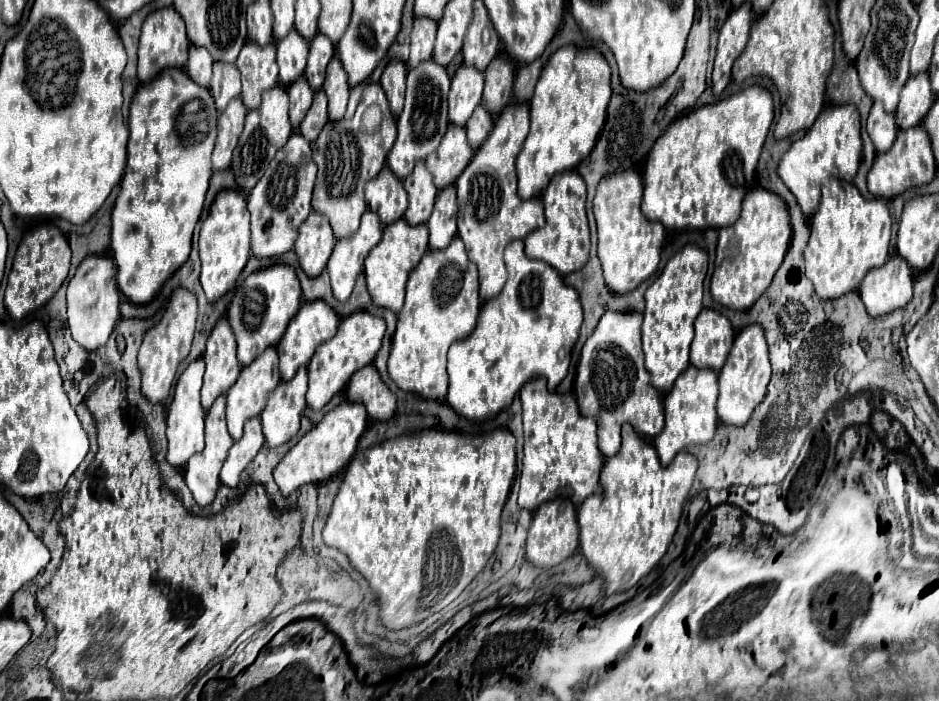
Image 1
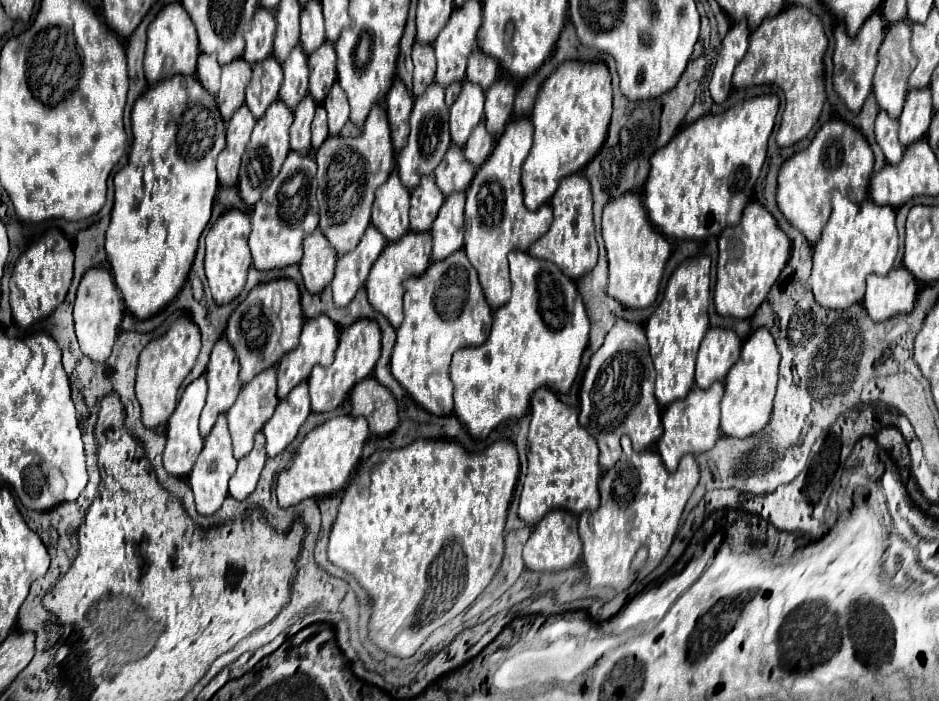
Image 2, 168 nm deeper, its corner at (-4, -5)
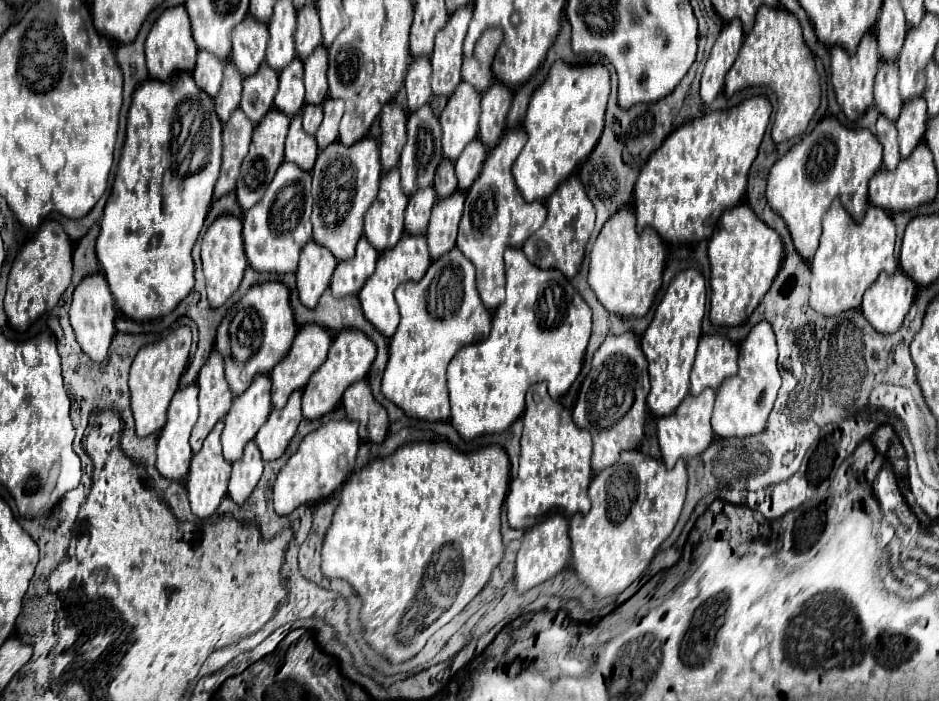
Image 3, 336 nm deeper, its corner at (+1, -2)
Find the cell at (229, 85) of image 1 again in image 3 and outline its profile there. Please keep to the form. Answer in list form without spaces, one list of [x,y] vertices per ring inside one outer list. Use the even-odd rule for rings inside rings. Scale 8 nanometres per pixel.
[[[225,61],[223,65],[223,85],[219,95],[215,97],[215,111],[223,123],[227,123],[233,109],[239,107],[241,101],[241,85],[243,77],[237,73],[237,67],[231,61]]]

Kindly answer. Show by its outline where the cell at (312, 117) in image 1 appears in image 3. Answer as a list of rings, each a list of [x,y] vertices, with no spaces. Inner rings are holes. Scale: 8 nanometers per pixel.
[[[305,105],[301,115],[303,115],[303,129],[305,129],[305,133],[315,135],[319,125],[321,125],[321,119],[323,119],[323,107],[321,105]]]

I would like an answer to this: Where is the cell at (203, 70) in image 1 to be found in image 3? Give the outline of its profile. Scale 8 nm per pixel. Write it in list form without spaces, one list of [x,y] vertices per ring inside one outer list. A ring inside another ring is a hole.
[[[199,51],[197,53],[197,65],[193,69],[193,79],[197,81],[197,87],[205,93],[209,93],[211,97],[215,97],[219,93],[221,87],[221,67],[223,61],[217,59],[217,55],[209,53],[209,51]]]

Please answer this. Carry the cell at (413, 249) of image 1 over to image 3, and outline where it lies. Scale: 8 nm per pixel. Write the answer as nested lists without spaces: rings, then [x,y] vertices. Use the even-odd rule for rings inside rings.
[[[405,233],[393,249],[387,249],[385,253],[379,255],[375,273],[369,277],[369,281],[365,281],[363,289],[359,291],[359,301],[361,301],[361,307],[363,307],[367,321],[371,325],[375,325],[375,329],[379,329],[385,337],[393,337],[393,333],[399,325],[399,309],[397,309],[395,295],[393,295],[397,285],[405,283],[405,281],[419,281],[425,275],[429,265],[431,265],[431,257],[427,251],[425,235]]]

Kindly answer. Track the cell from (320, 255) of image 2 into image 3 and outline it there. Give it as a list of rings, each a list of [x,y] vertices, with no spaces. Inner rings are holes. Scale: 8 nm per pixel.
[[[313,239],[305,243],[299,255],[297,267],[297,289],[299,299],[305,307],[315,307],[323,291],[327,289],[333,269],[337,267],[337,259],[329,249],[317,245]]]

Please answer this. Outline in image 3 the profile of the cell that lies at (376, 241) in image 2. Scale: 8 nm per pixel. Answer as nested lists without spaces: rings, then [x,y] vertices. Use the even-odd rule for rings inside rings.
[[[365,237],[357,243],[355,257],[337,263],[337,269],[331,277],[331,293],[333,297],[345,297],[345,295],[357,295],[365,283],[367,277],[373,275],[375,271],[375,261],[377,261],[377,249],[369,245]]]

